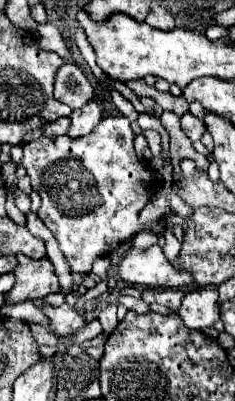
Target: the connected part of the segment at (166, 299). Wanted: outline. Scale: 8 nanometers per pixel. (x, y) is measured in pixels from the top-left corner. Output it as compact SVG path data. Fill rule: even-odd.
M146 289L142 293L142 299L146 303L160 303L160 305L166 305L168 309L174 309L174 311L180 307L182 297L184 297L184 291L180 291L180 289L164 289L164 291Z

